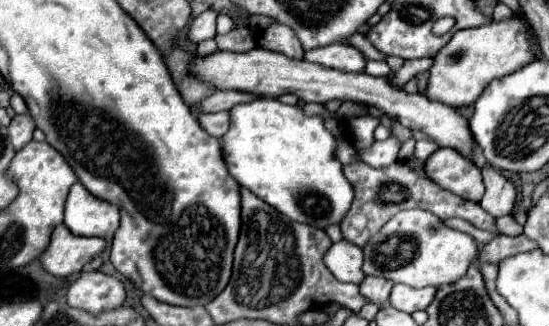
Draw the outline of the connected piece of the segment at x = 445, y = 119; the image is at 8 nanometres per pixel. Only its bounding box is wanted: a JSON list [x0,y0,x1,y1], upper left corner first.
[191,48,475,158]

